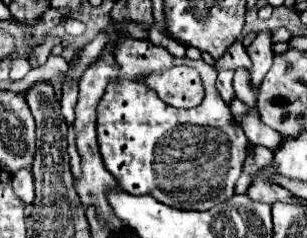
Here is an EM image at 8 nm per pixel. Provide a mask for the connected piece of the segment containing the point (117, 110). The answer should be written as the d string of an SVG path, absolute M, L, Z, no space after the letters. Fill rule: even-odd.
M131 37L121 41L117 63L121 65L121 79L109 85L97 107L97 141L107 171L125 191L135 195L149 193L177 209L211 209L217 203L229 201L233 185L241 175L249 141L215 89L215 67L203 59L173 57L163 47ZM182 64L199 69L205 79L205 99L193 109L165 105L143 79L137 78L143 75L143 67L147 71L164 71Z

